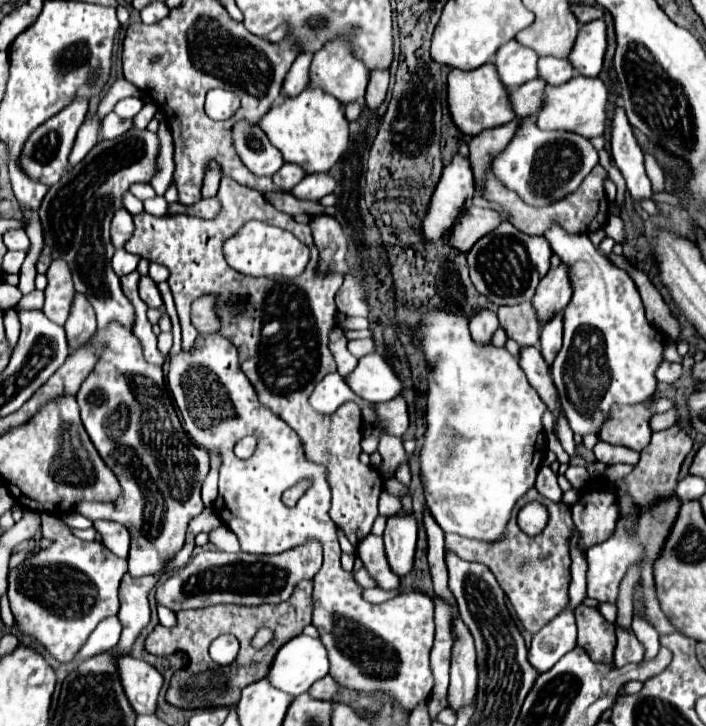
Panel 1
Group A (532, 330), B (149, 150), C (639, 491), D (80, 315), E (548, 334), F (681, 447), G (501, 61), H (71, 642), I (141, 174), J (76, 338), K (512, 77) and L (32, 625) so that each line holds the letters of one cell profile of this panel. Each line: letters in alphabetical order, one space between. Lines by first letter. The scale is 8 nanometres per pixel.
A
B I
C F
D J
E
G K
H L

